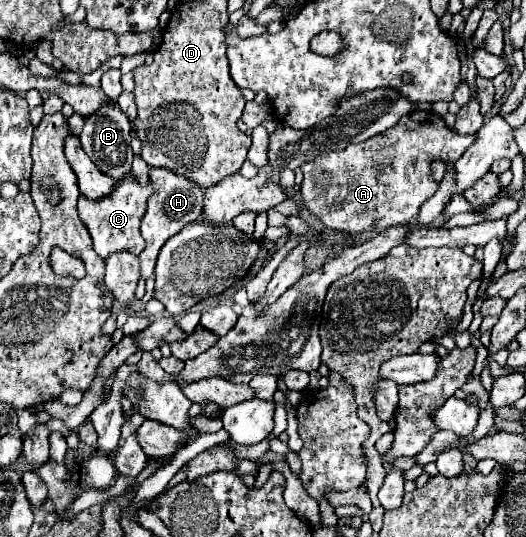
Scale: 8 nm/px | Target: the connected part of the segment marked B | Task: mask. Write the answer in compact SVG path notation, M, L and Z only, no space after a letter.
M107 102L105 106L101 106L101 110L97 110L95 114L85 118L85 126L81 130L81 146L87 152L87 156L93 160L93 164L107 176L111 178L121 178L131 170L131 160L133 160L133 152L131 152L131 136L129 136L131 124L127 120L127 116L121 112L121 108L113 102Z

